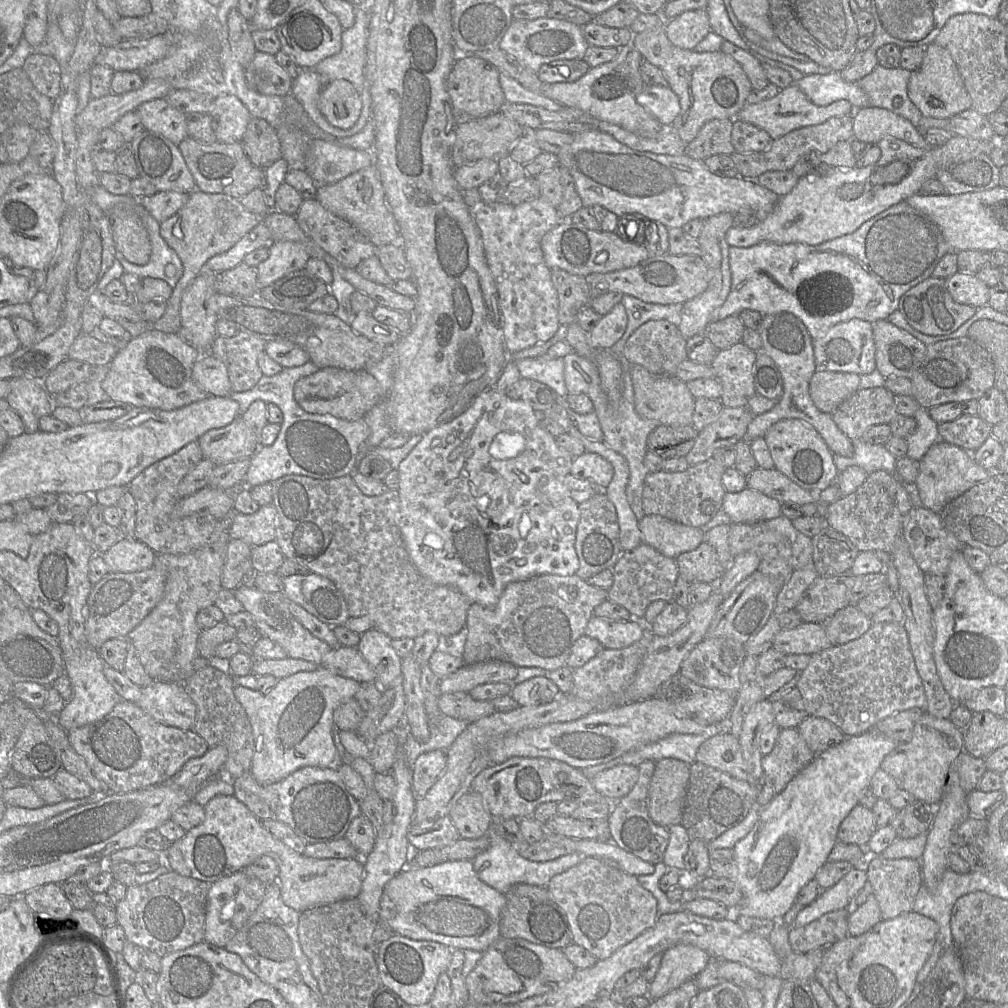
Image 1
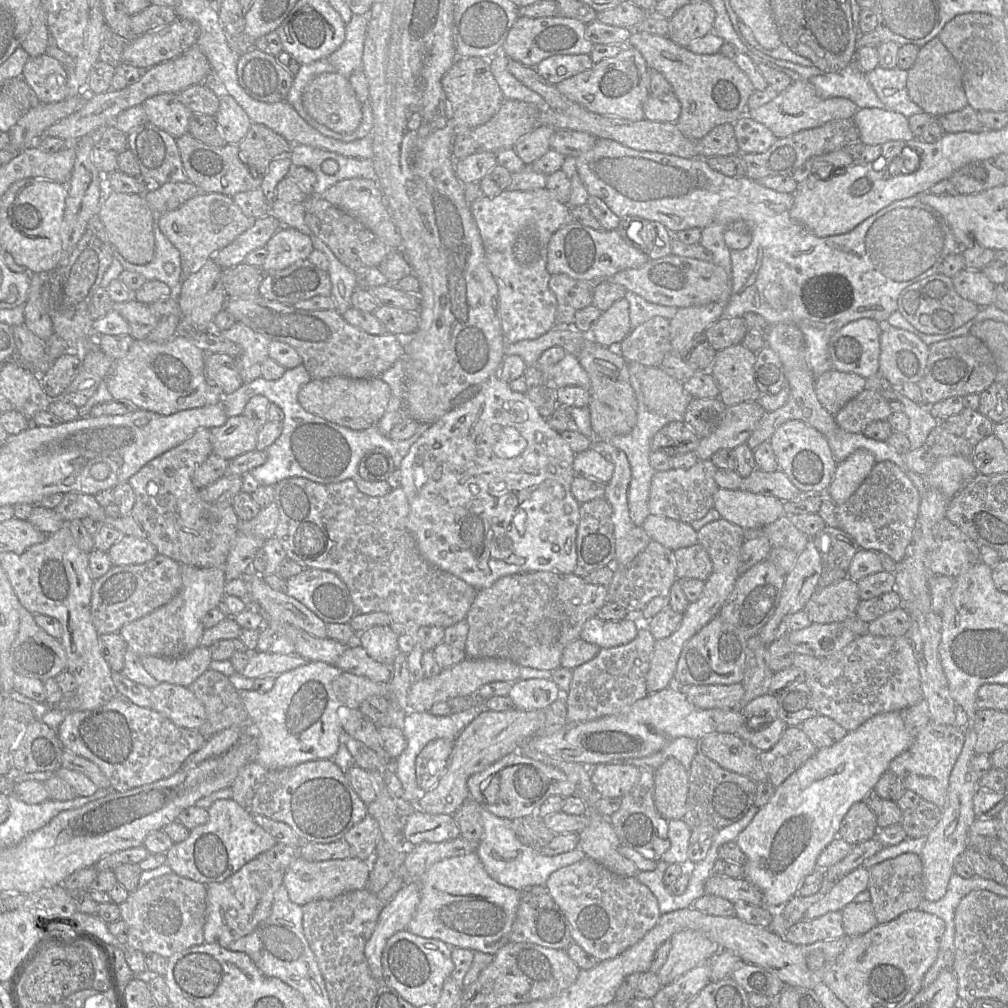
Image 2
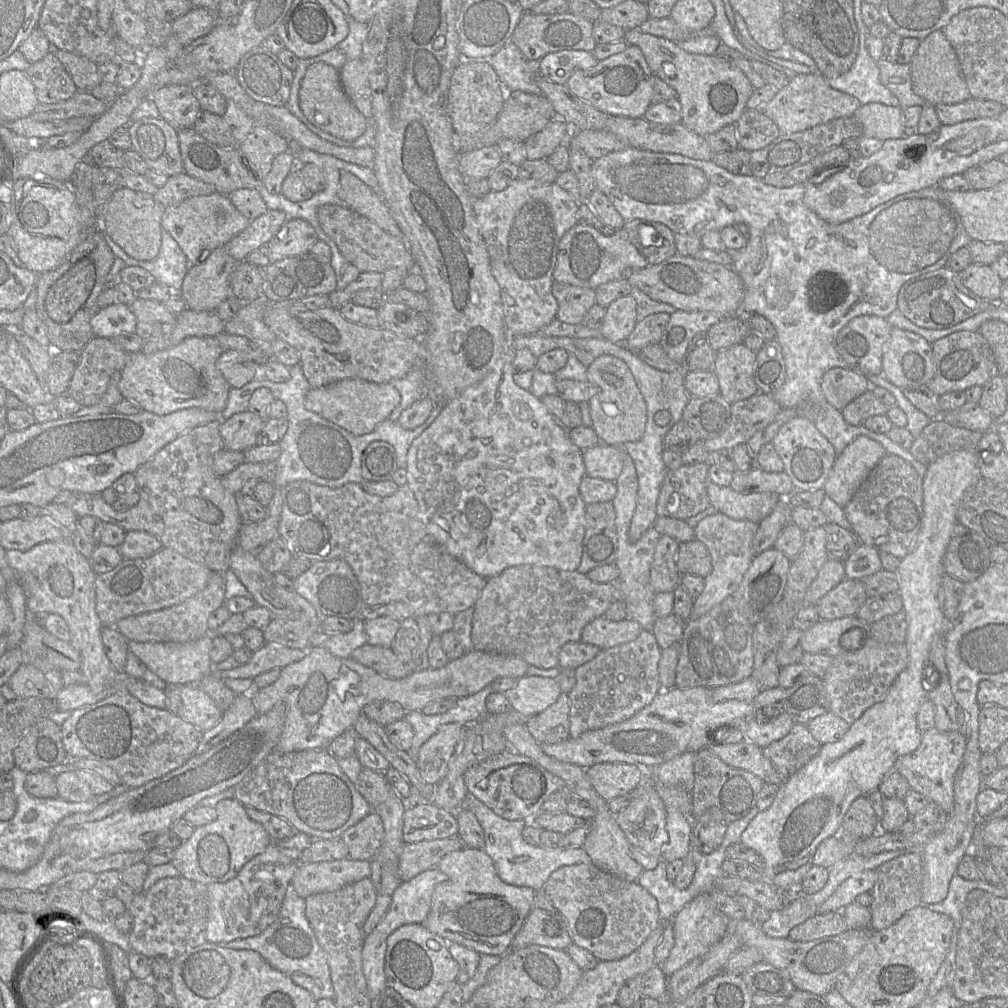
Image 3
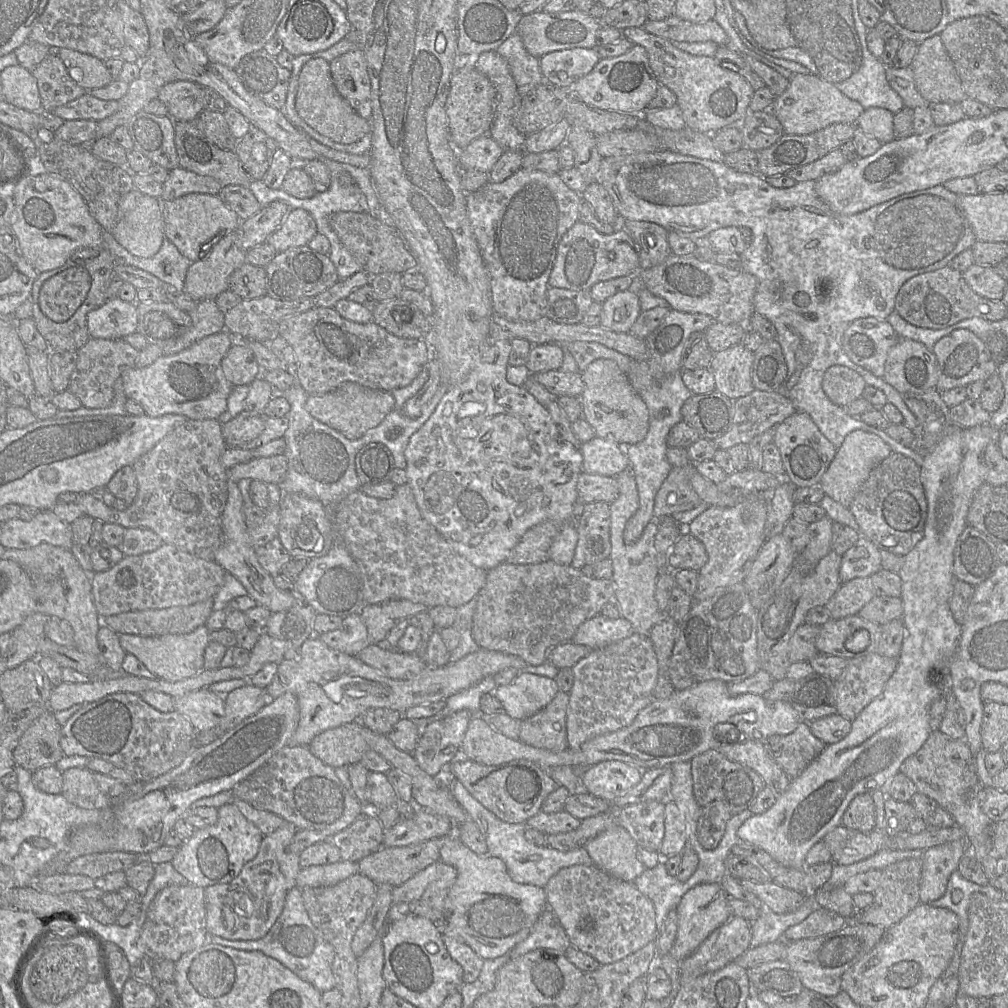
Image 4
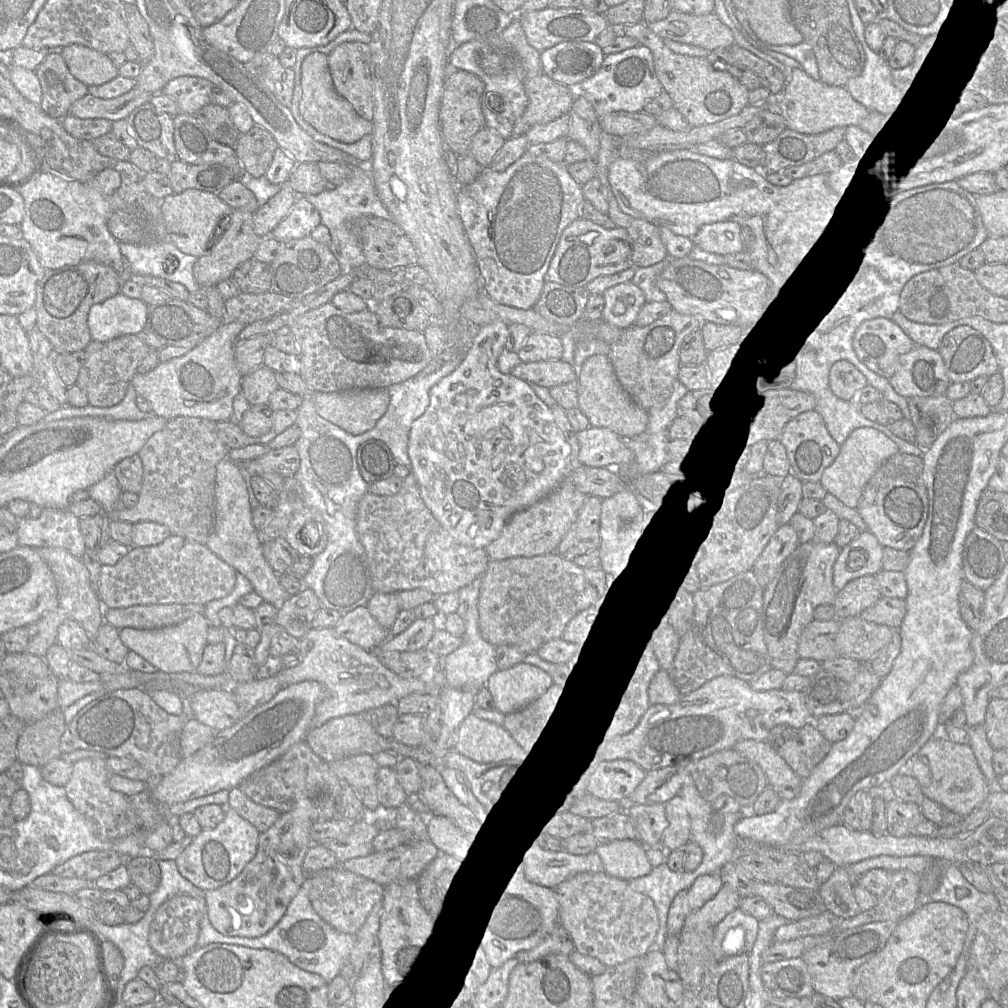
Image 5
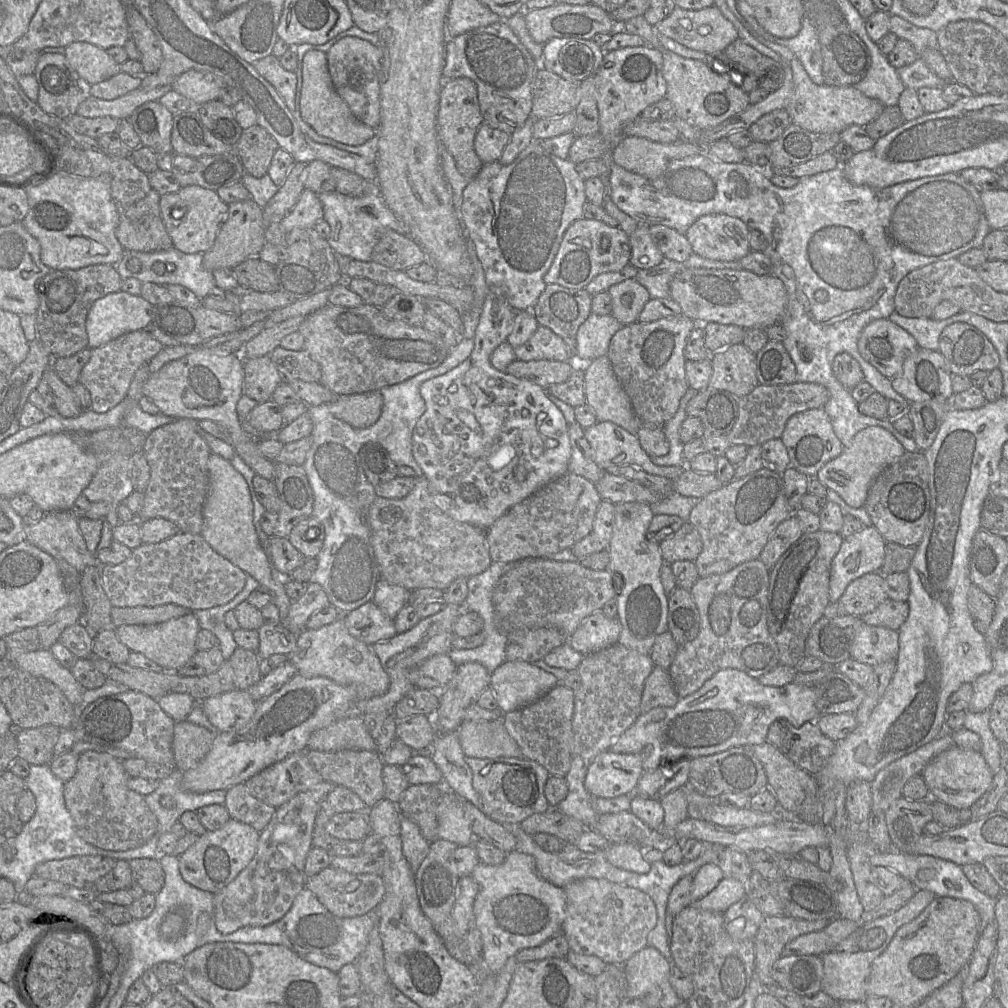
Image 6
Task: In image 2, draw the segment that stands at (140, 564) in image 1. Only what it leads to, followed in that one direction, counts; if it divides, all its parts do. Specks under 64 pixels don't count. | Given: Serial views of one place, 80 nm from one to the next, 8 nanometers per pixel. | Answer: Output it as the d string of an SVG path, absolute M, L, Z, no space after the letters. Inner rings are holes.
M122 535L107 551L113 566L144 564L157 555L156 547L141 538Z

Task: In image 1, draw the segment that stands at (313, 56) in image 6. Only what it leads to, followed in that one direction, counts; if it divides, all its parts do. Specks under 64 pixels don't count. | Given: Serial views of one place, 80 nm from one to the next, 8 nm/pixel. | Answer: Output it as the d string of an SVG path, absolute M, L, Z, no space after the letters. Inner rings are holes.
M336 79L323 87L317 106L332 126L349 129L361 114L362 101L360 93L349 81Z

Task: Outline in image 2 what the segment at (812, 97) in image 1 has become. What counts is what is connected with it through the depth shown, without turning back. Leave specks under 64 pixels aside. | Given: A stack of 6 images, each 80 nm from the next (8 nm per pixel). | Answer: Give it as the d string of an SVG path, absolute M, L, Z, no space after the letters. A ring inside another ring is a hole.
M855 59L838 72L811 76L808 81L822 98L843 97L853 101L858 108L884 108Z

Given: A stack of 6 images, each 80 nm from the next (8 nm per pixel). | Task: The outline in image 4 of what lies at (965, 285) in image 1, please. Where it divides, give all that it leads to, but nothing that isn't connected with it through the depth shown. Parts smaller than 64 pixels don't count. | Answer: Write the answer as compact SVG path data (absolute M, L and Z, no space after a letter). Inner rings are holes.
M973 264L963 273L966 283L982 297L1001 300L1007 281L995 266Z

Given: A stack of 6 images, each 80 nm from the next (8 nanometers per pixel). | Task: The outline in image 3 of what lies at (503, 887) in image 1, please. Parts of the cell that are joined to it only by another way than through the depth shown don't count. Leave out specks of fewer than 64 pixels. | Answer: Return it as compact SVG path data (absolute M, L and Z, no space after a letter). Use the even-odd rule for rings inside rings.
M470 794L466 796L463 808L475 814L484 833L483 851L493 860L499 878L507 884L528 887L537 892L543 889L549 876L557 869L592 863L582 847L548 850L541 846L530 845L522 837L526 821L506 820Z

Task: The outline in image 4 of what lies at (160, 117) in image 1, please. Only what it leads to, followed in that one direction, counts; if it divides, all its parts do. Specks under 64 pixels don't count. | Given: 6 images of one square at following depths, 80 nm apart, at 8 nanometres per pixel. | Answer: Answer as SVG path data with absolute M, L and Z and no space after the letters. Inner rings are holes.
M179 80L170 82L160 89L157 98L166 106L168 116L174 122L192 122L204 110L203 87L192 81Z

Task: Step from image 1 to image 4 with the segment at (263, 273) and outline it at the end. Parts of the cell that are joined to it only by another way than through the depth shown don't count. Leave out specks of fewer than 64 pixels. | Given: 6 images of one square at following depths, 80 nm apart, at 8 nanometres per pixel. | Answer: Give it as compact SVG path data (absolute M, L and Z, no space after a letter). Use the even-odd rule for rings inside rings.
M291 209L266 242L278 253L292 247L308 245L316 233L316 222L309 212Z

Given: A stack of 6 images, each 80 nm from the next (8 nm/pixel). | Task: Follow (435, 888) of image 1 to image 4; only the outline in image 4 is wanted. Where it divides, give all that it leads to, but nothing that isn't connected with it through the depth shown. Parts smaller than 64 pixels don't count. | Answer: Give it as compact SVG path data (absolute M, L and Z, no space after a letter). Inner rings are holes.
M455 834L440 840L440 861L453 866L457 877L446 896L438 927L442 934L461 940L484 960L505 955L527 938L541 913L548 908L545 890L513 881L500 858L474 853Z

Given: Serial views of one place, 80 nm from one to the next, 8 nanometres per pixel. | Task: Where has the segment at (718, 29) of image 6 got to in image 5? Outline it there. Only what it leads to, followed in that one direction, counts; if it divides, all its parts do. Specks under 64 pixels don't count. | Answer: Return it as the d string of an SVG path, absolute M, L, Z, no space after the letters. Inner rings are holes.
M672 10L669 15L659 21L648 23L648 27L662 39L698 46L709 51L730 49L734 45L732 30L723 24L713 12L707 15L692 15Z

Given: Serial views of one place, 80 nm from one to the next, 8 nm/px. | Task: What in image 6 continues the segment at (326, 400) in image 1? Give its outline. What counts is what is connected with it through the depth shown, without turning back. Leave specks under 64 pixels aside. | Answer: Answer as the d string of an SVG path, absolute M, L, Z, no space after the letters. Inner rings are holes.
M379 390L338 395L331 403L333 415L355 428L373 425L380 417L383 397Z

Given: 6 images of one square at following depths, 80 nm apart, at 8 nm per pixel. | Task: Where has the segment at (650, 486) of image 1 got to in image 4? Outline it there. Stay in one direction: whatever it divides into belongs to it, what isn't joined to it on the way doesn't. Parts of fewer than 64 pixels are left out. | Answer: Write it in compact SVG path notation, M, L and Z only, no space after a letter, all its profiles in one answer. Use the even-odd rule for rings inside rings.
M695 466L672 468L654 499L654 518L671 518L674 513L694 509L702 502L690 482Z

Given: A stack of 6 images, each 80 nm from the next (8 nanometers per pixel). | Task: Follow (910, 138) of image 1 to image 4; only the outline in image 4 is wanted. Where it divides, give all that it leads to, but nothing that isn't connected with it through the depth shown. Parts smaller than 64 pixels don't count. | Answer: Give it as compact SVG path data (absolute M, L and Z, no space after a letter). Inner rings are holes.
M869 107L859 115L856 126L870 137L876 138L881 143L893 140L893 118L894 114L880 107Z

